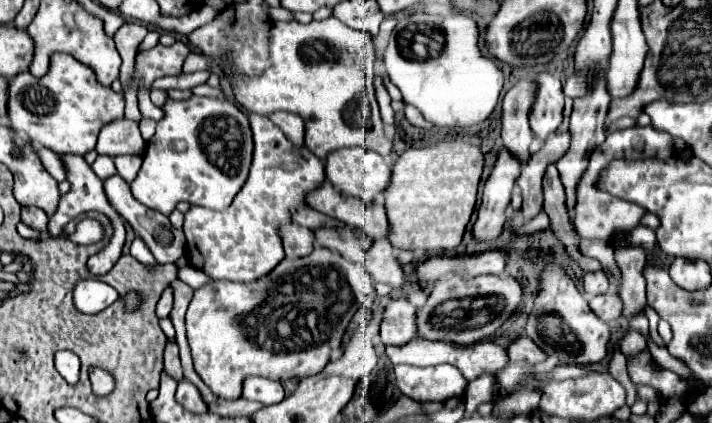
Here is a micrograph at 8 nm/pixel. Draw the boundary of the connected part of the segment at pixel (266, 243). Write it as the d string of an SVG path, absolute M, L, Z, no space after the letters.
M250 113L254 141L248 182L236 194L232 206L222 212L190 206L184 216L186 258L212 280L254 282L284 260L280 226L292 224L292 212L306 204L304 196L318 190L326 176L320 160L302 146L300 150L268 118Z

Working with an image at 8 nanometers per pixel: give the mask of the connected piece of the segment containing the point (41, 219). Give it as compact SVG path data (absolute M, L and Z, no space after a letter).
M30 206L30 208L24 208L24 210L22 210L22 222L30 224L30 226L34 226L34 228L38 228L38 230L42 230L42 228L46 228L46 224L48 224L48 216L46 216L44 210Z

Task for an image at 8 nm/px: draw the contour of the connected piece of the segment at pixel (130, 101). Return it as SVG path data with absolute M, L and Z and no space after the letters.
M176 42L174 46L154 46L150 50L142 50L134 58L134 74L128 88L124 88L126 96L126 118L140 122L142 114L138 110L138 88L144 86L150 90L152 82L162 76L176 76L182 72L184 58L190 54L190 46L184 42Z

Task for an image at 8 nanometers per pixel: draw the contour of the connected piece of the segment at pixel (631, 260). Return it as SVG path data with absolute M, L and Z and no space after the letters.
M634 246L628 250L616 250L616 262L622 270L620 296L624 302L626 320L632 320L634 316L642 314L646 308L646 280L642 276L646 258L648 254L642 246Z

